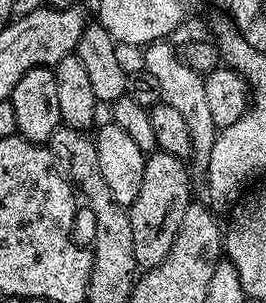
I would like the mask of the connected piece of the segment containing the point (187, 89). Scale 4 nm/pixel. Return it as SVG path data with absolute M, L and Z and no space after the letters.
M160 42L148 44L143 48L145 71L157 78L163 95L162 103L175 107L185 117L185 122L189 125L189 134L193 138L193 164L196 164L199 170L205 170L209 166L217 129L205 94L204 73L193 70L193 66L184 62L182 55L178 51L174 52L169 45L170 43Z

